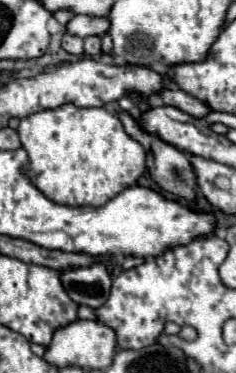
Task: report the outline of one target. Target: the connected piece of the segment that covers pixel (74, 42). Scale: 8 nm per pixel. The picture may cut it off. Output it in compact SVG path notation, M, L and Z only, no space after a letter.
M63 35L61 39L61 45L65 51L73 53L73 55L81 55L83 53L83 39L81 37L75 37L75 35Z

